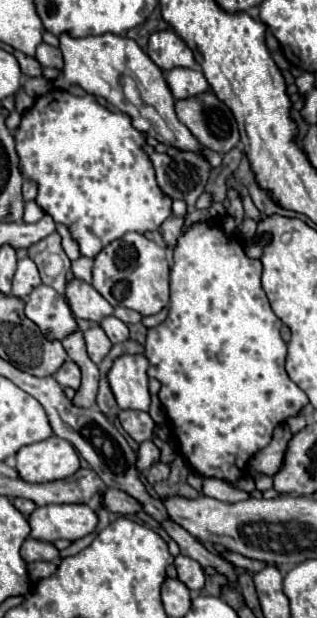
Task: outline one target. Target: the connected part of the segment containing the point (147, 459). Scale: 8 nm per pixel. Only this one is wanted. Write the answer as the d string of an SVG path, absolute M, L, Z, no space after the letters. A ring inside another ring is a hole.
M143 441L137 449L137 461L135 461L139 473L147 471L157 461L159 461L159 449L153 445L153 441Z

